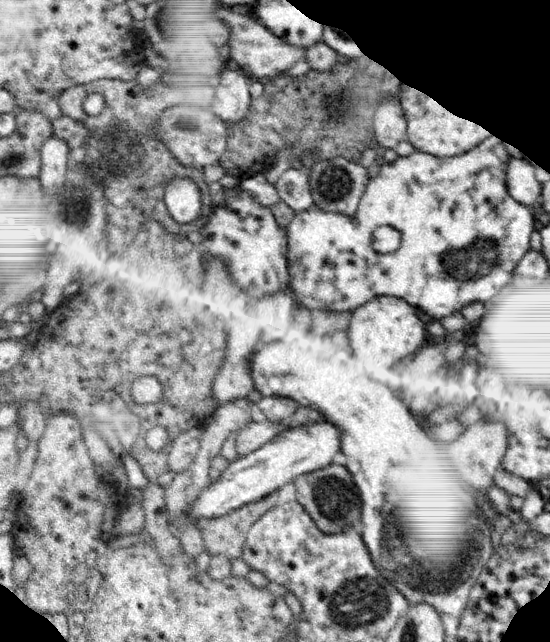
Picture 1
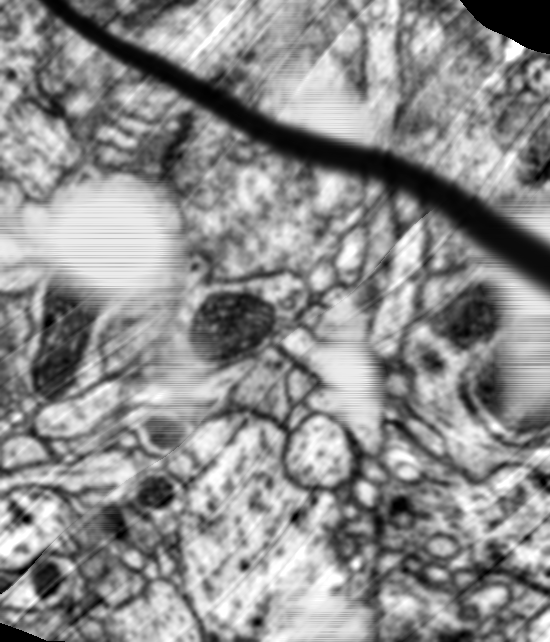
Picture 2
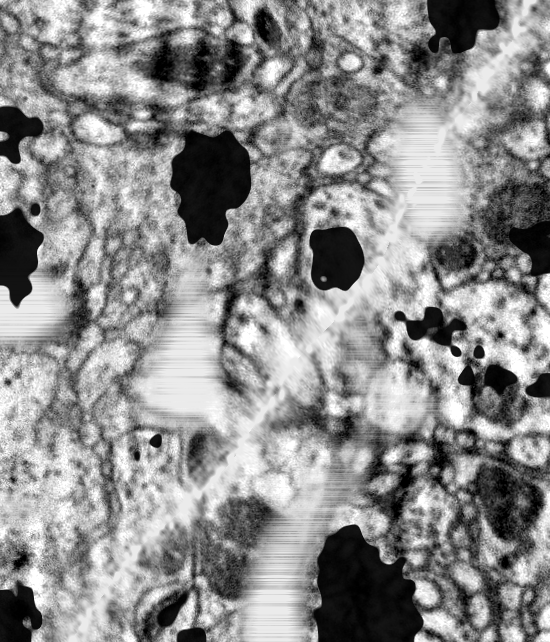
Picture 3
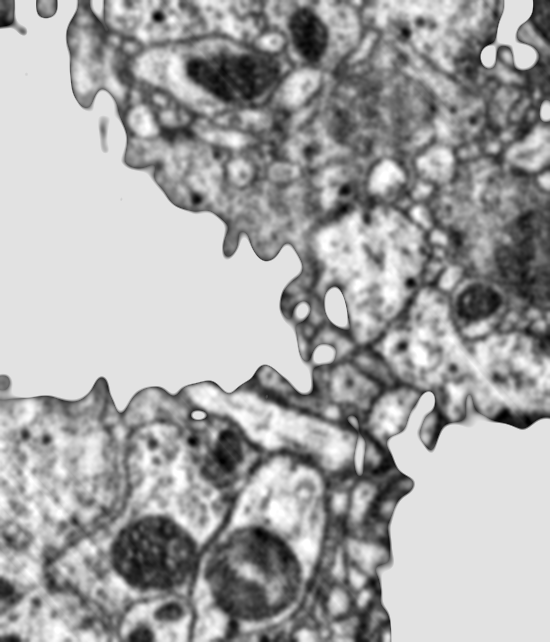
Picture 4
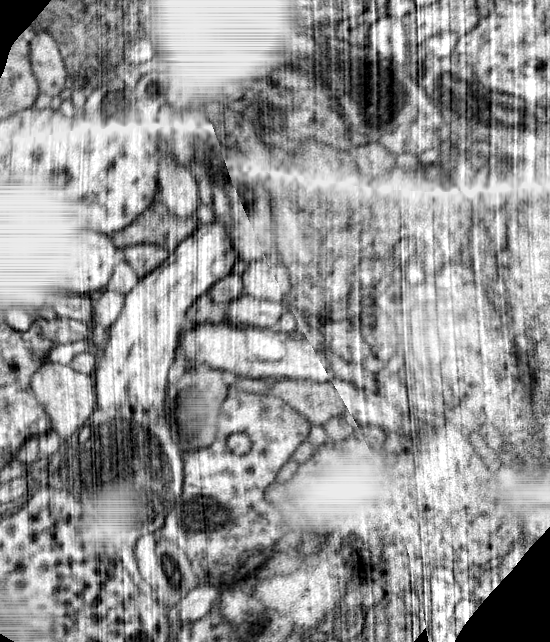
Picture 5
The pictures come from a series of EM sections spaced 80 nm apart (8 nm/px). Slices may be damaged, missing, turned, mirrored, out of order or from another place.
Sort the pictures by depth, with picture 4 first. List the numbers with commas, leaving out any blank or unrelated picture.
4, 3, 1, 5, 2

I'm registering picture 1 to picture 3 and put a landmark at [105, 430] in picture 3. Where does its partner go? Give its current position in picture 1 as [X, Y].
[230, 545]

